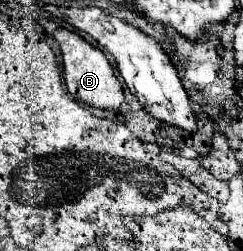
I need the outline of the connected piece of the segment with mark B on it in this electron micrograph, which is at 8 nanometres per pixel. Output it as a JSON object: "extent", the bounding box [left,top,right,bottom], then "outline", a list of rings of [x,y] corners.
{"extent":[52,28,124,110],"outline":[[[56,28],[52,32],[52,36],[56,38],[56,42],[62,50],[62,64],[64,64],[62,76],[64,76],[68,92],[78,102],[84,102],[88,106],[104,108],[104,110],[116,110],[124,102],[124,92],[122,92],[118,78],[114,76],[114,70],[110,66],[108,58],[104,56],[104,52],[100,48],[92,46],[90,42],[86,42],[80,34],[66,30],[66,28]]]}

